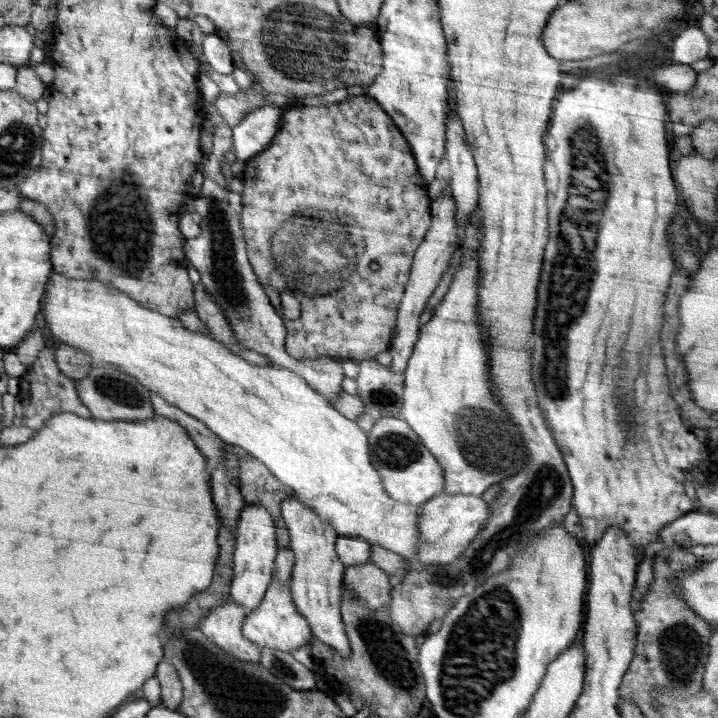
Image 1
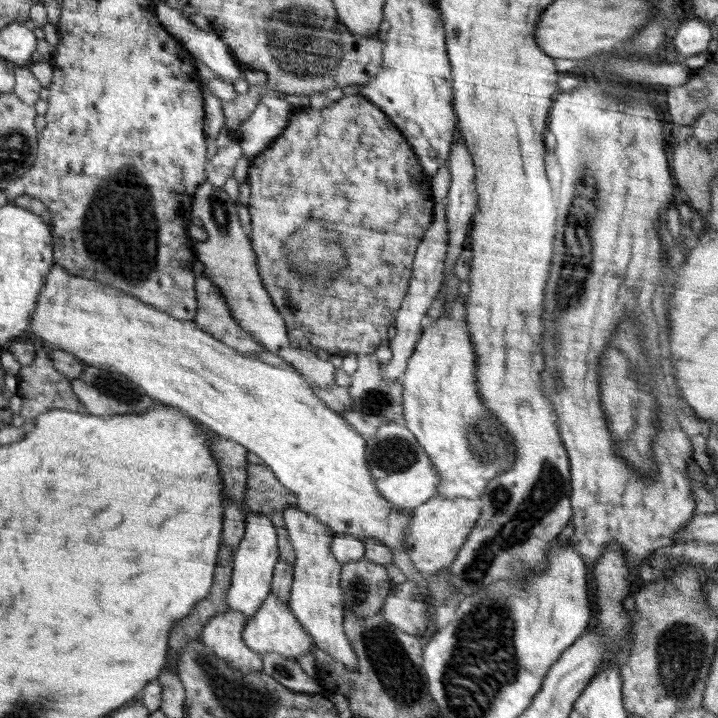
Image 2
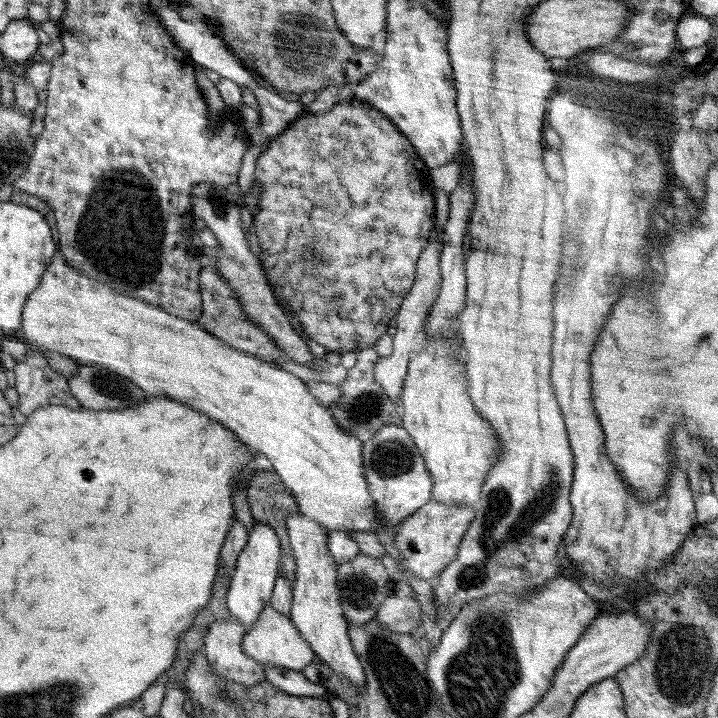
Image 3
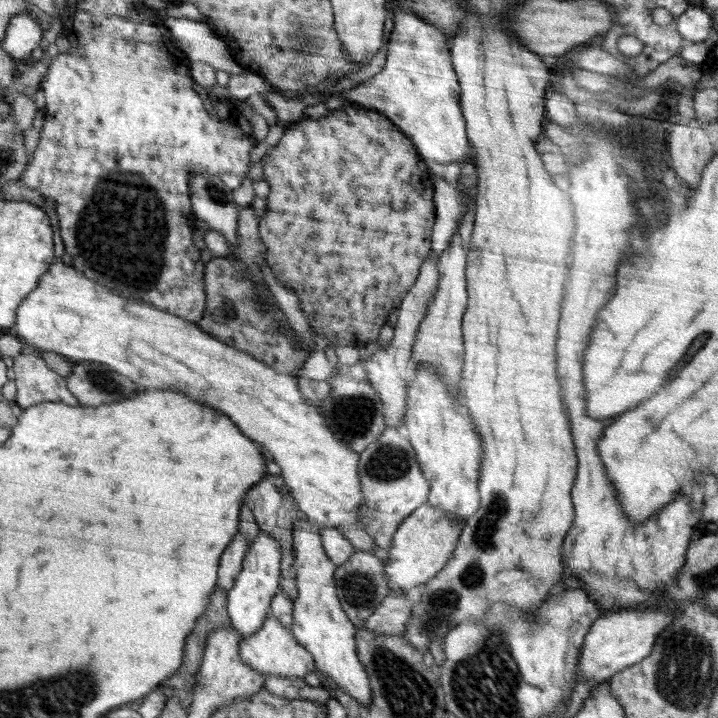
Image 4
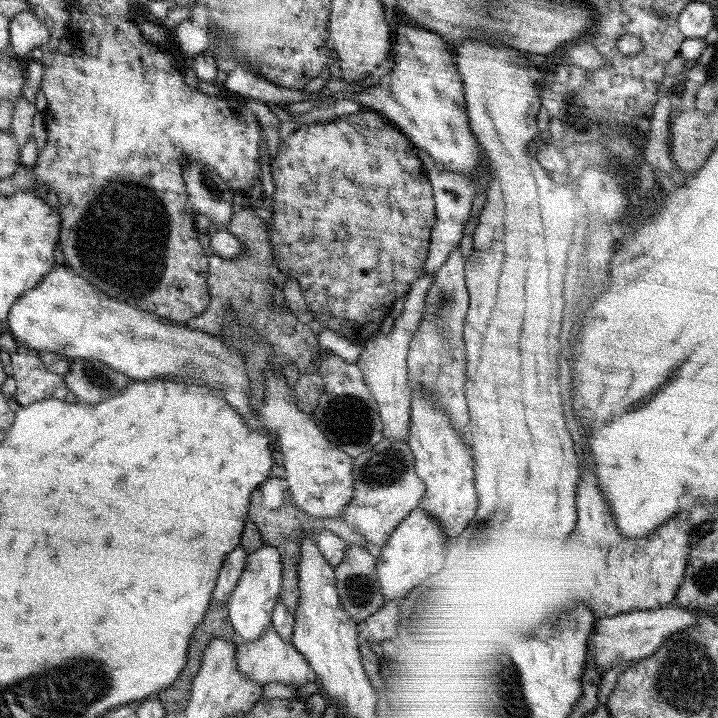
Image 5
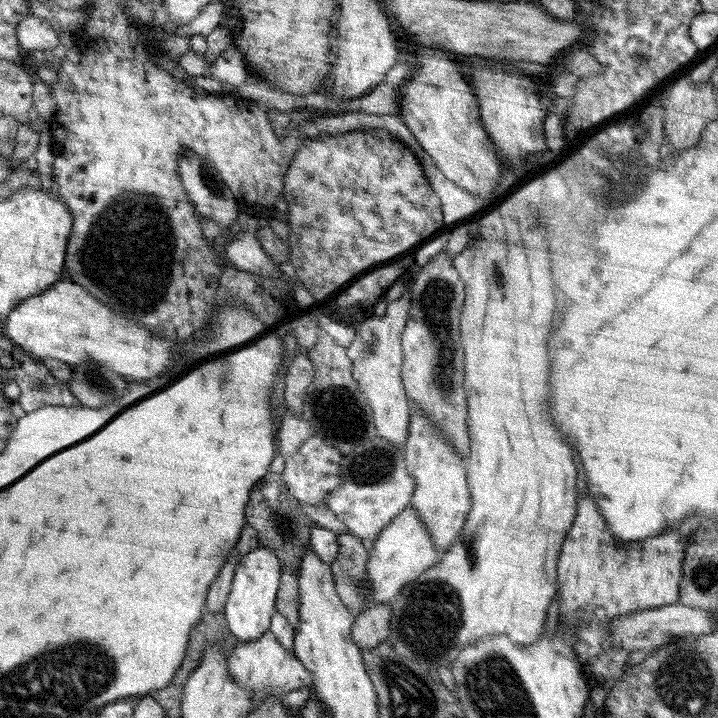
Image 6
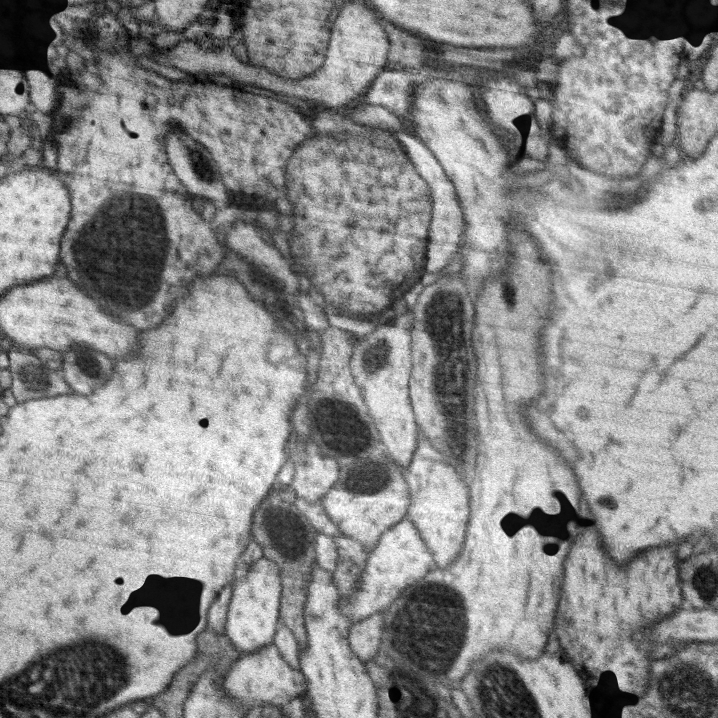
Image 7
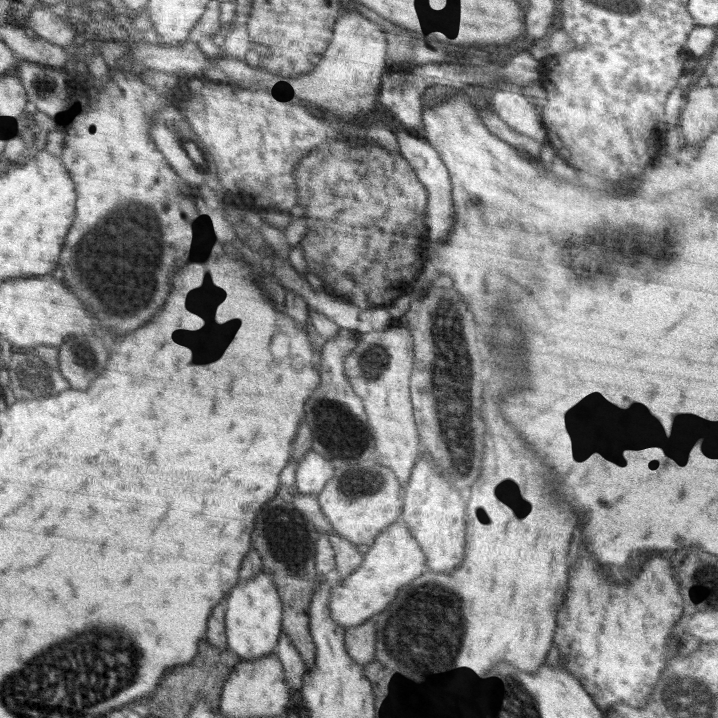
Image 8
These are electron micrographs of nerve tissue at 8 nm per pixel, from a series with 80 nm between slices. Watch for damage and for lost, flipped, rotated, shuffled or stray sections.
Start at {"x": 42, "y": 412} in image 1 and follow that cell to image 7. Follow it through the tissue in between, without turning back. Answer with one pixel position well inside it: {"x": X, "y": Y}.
{"x": 32, "y": 380}

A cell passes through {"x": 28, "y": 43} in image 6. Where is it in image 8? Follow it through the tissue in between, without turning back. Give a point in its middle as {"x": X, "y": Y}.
{"x": 48, "y": 27}

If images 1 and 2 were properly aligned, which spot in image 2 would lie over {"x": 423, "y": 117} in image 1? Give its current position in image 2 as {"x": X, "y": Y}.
{"x": 423, "y": 117}

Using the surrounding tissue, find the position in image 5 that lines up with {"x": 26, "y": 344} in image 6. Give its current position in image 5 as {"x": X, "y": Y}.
{"x": 21, "y": 336}

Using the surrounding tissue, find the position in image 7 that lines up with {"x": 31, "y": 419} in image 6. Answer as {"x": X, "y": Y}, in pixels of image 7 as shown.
{"x": 26, "y": 411}

